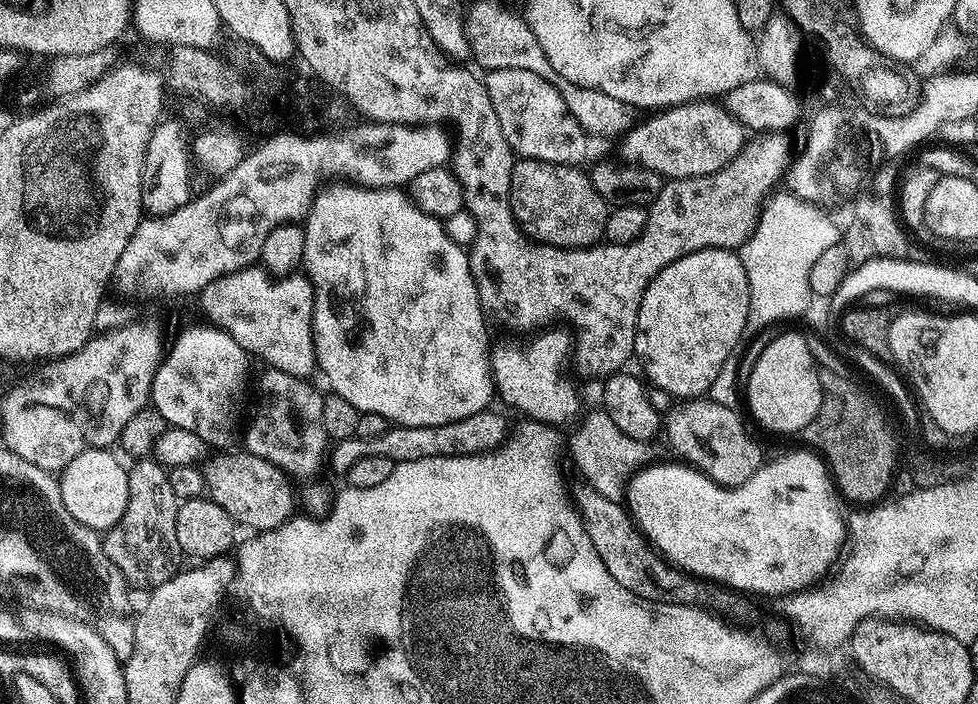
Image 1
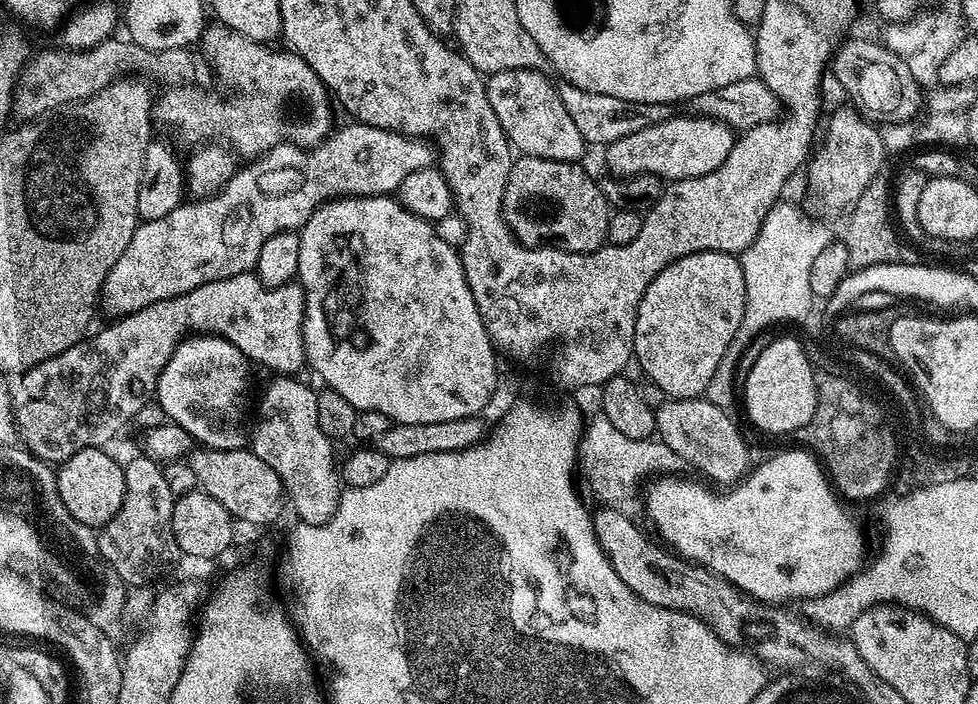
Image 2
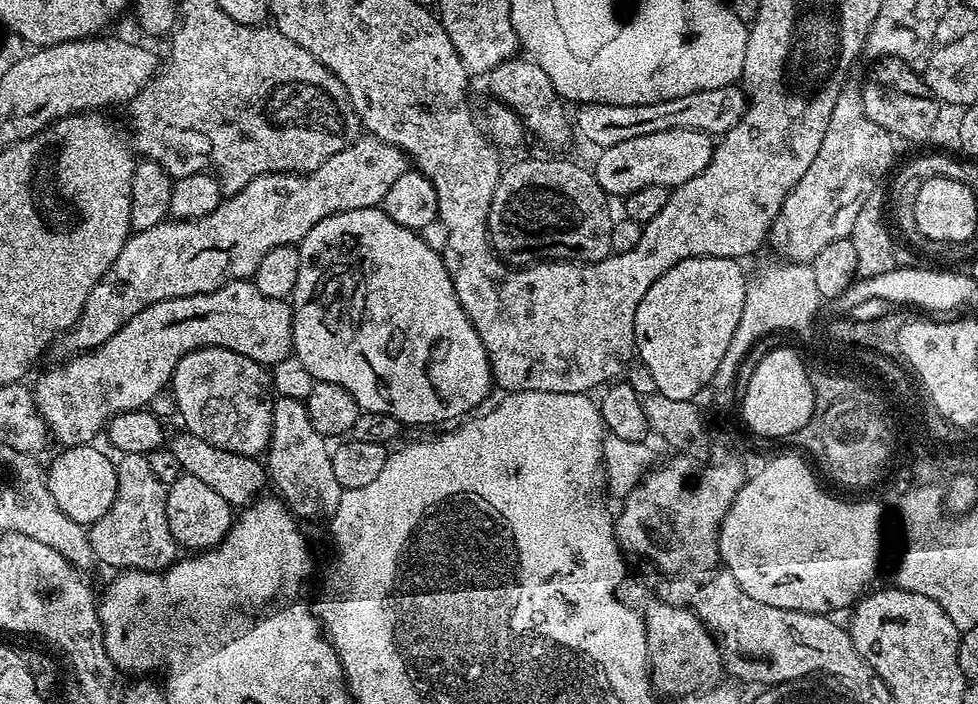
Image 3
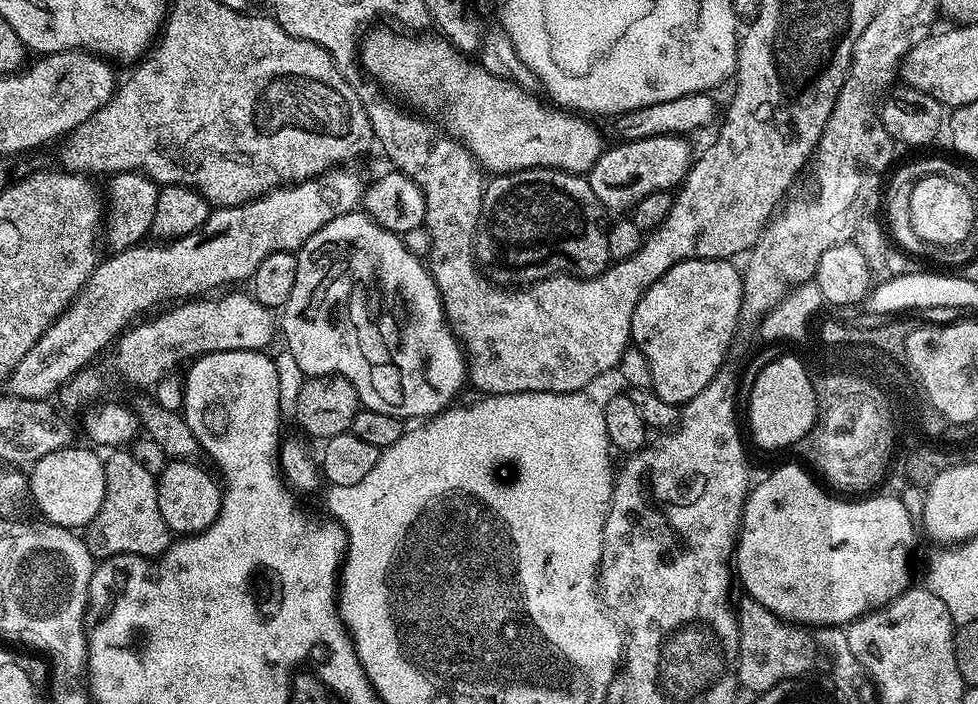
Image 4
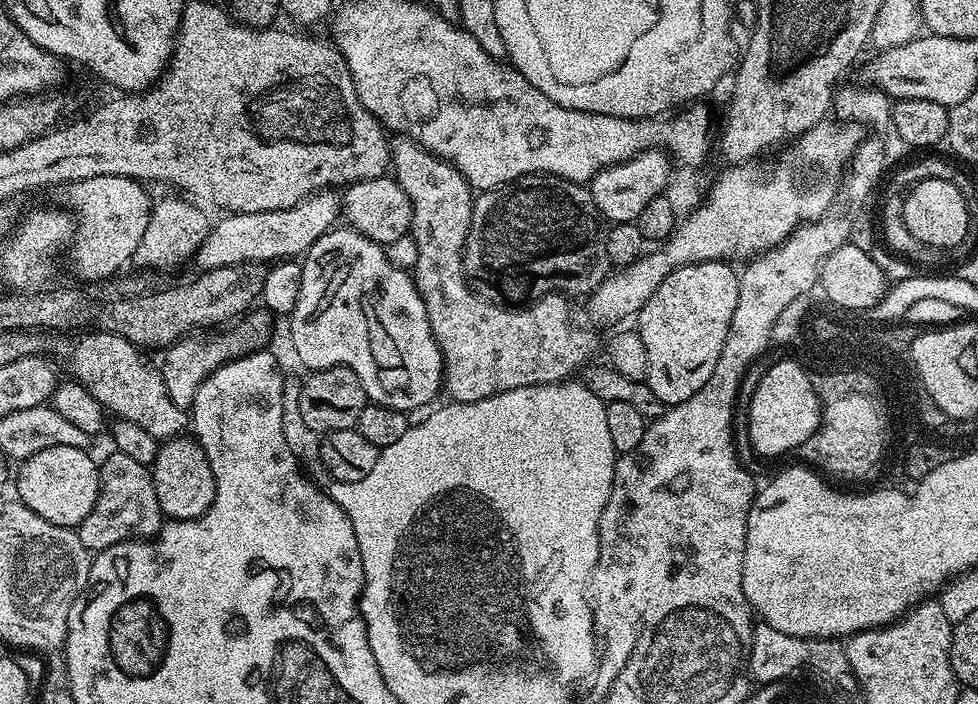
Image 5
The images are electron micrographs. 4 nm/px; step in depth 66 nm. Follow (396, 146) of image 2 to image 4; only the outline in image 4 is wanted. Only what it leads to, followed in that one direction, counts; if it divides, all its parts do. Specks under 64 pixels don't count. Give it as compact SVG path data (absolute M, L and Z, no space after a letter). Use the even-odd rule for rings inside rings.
M337 166L312 180L303 180L301 184L275 188L273 192L257 196L249 204L216 208L209 211L208 221L196 232L167 242L133 244L131 248L112 252L109 260L101 259L82 286L82 290L72 299L68 309L44 331L42 338L38 338L34 346L30 346L30 350L26 350L26 358L18 362L18 366L8 377L6 384L7 387L12 387L9 388L11 395L27 400L48 400L51 392L52 395L57 393L77 372L89 367L121 332L144 314L139 312L152 307L155 309L169 302L200 298L211 293L208 292L211 288L218 288L222 284L235 285L232 284L235 280L247 281L254 274L254 270L258 270L258 262L262 262L262 258L279 252L296 252L310 237L318 234L318 230L326 226L326 222L347 212L357 211L361 207L366 180L350 169L348 166Z

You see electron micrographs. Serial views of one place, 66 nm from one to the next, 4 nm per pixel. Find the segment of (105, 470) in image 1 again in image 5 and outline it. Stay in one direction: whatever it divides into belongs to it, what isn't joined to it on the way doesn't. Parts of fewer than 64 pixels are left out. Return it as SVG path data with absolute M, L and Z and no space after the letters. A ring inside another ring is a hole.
M50 446L46 450L38 450L19 465L20 473L17 476L15 473L14 484L16 480L16 492L20 495L17 496L19 503L34 510L34 514L46 518L46 522L50 522L54 526L75 529L92 509L99 488L98 464L97 461L92 461L87 456L88 454L85 449L74 446Z

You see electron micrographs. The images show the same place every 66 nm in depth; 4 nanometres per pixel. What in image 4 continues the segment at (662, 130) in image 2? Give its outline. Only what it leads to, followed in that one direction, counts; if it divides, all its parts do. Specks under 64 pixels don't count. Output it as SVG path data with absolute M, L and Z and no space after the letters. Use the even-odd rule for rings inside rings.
M655 136L654 138L642 138L641 140L625 140L605 147L604 152L594 162L594 166L587 172L590 190L594 190L594 198L604 204L605 209L624 208L630 210L639 200L646 198L646 194L655 192L667 192L684 183L684 175L692 169L694 151L687 144L684 136Z

